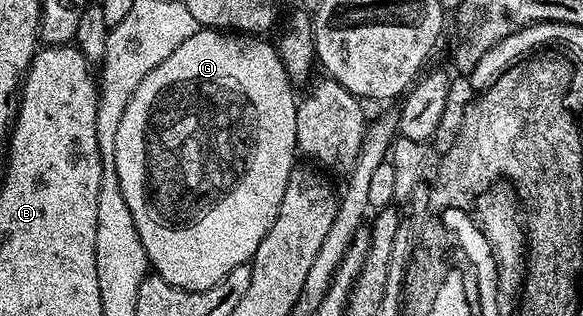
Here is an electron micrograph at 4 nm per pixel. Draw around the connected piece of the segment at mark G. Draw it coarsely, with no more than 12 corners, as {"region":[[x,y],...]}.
{"region":[[198,29],[123,110],[148,266],[252,260],[298,158],[265,37]]}

